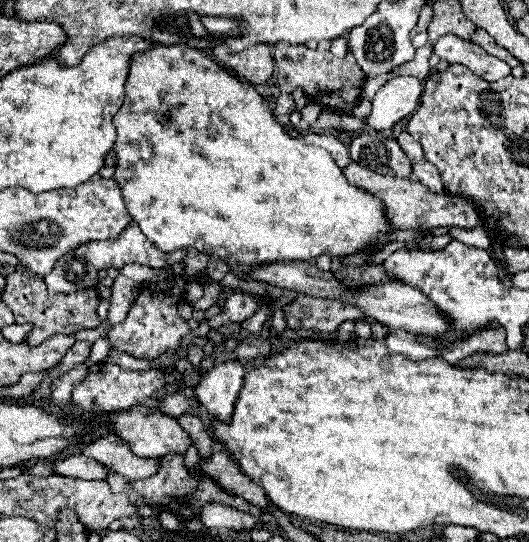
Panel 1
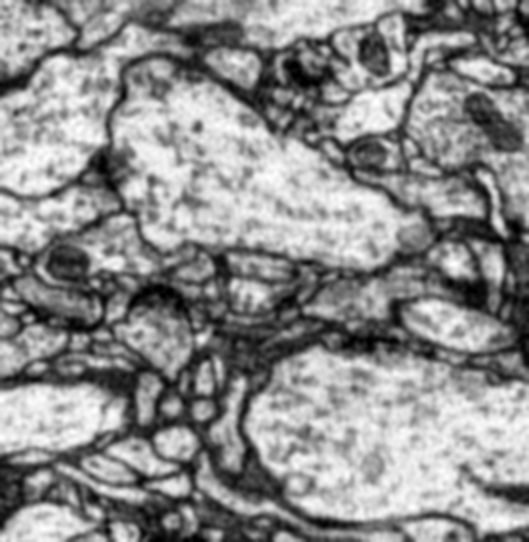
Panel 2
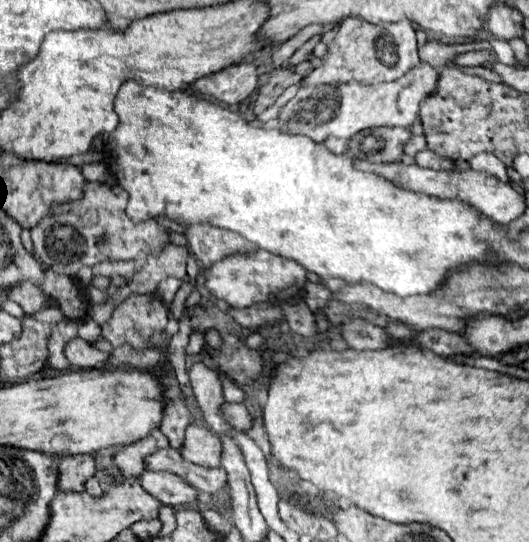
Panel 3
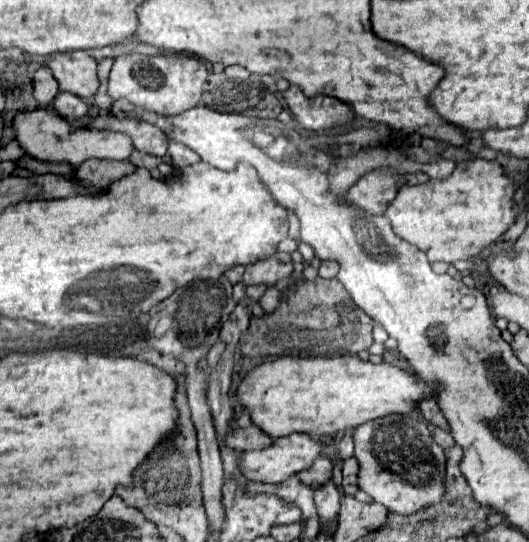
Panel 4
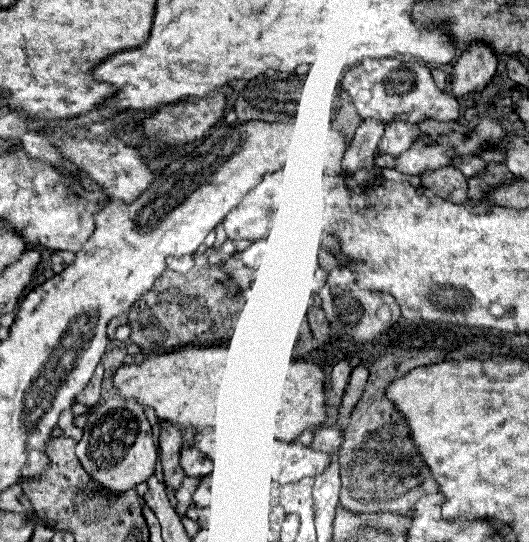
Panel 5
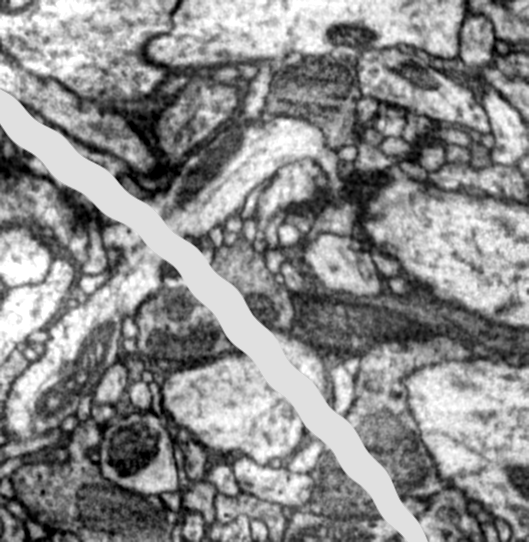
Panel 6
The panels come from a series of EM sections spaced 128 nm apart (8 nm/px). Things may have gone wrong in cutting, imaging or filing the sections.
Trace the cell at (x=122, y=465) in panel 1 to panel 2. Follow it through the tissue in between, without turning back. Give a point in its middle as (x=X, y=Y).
(x=135, y=450)

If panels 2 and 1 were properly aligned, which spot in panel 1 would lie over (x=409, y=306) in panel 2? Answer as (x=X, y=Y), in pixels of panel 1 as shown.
(x=406, y=303)

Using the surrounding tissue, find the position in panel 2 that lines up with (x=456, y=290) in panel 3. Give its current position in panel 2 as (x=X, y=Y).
(x=436, y=289)

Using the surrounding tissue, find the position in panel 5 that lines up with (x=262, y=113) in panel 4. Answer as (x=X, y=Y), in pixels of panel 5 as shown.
(x=255, y=111)

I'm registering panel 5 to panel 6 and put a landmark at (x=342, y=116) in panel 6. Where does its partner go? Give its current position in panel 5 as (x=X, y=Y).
(x=343, y=139)

